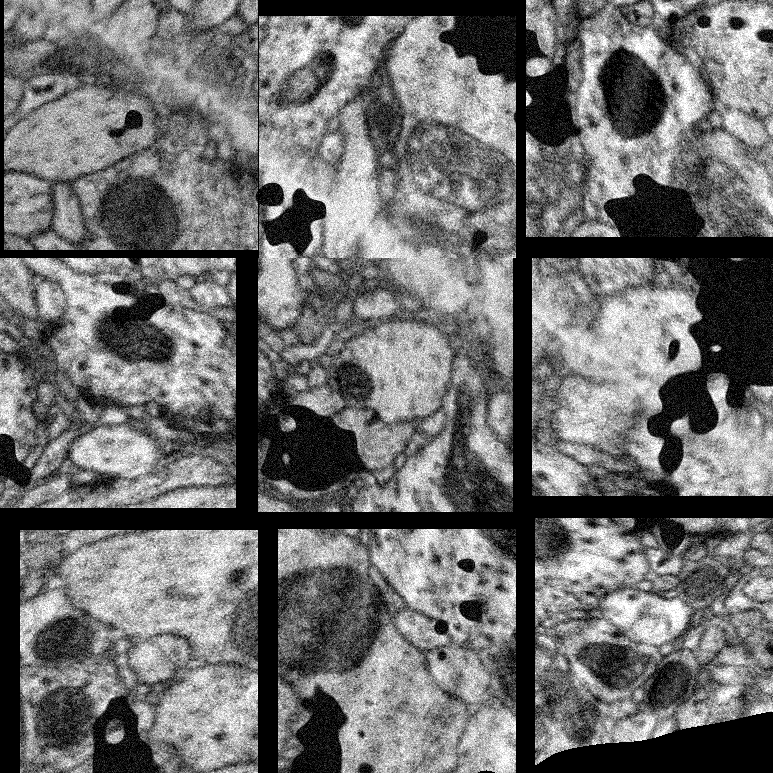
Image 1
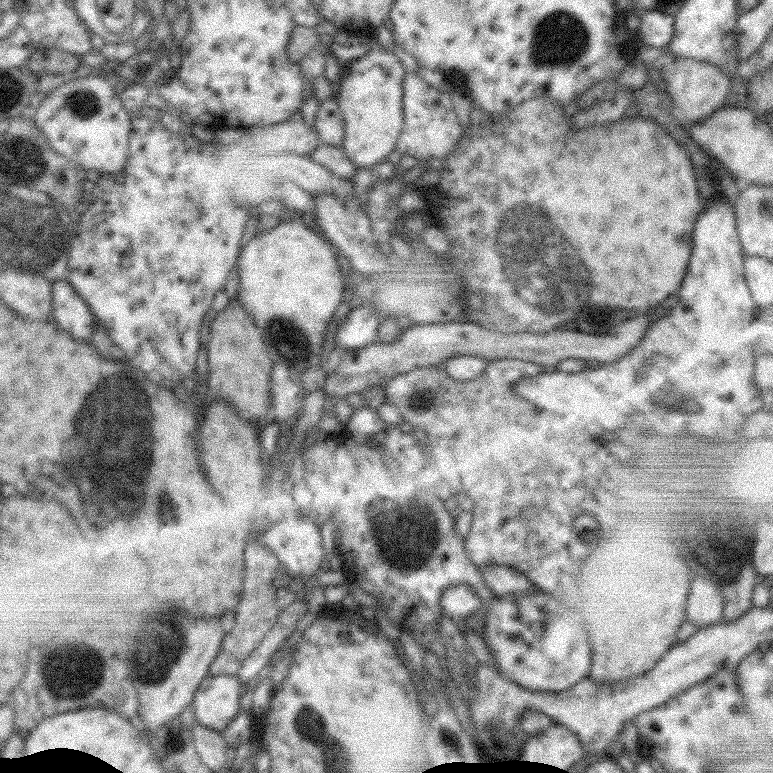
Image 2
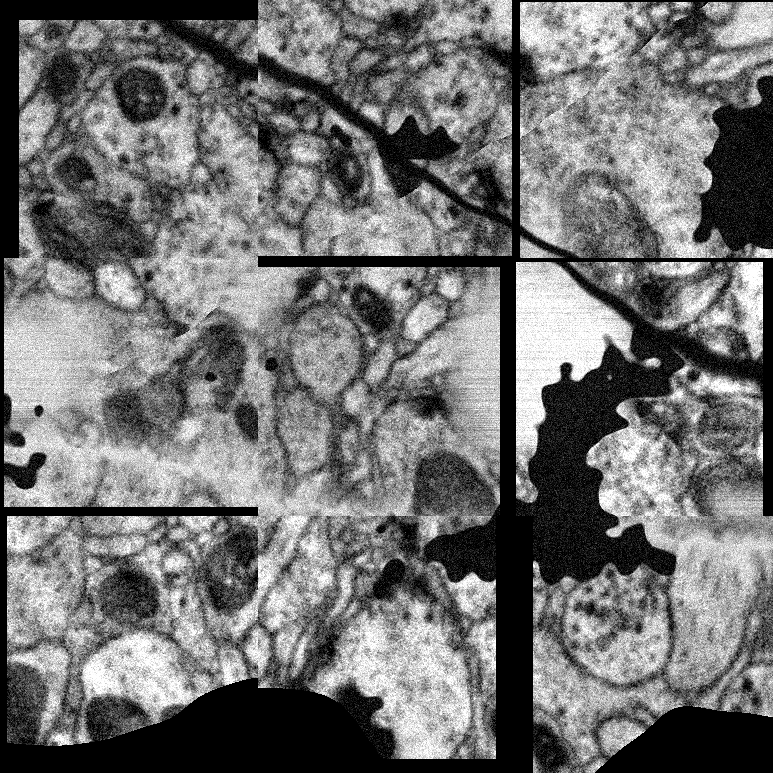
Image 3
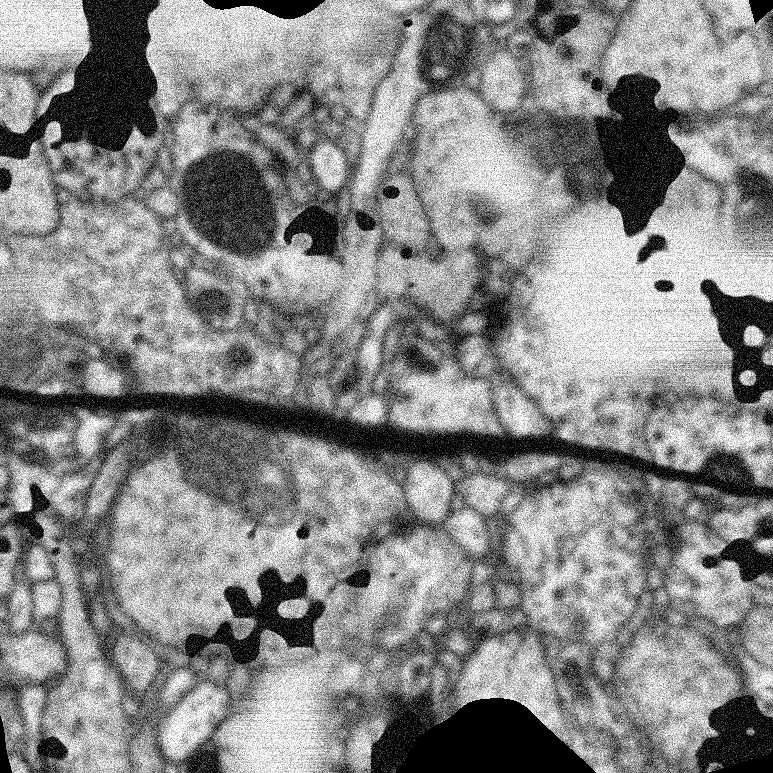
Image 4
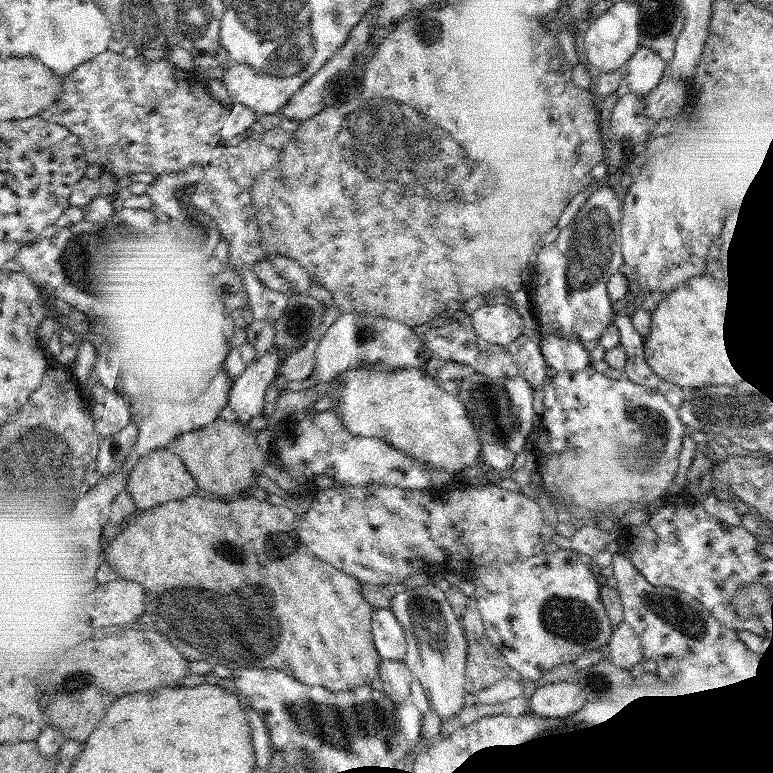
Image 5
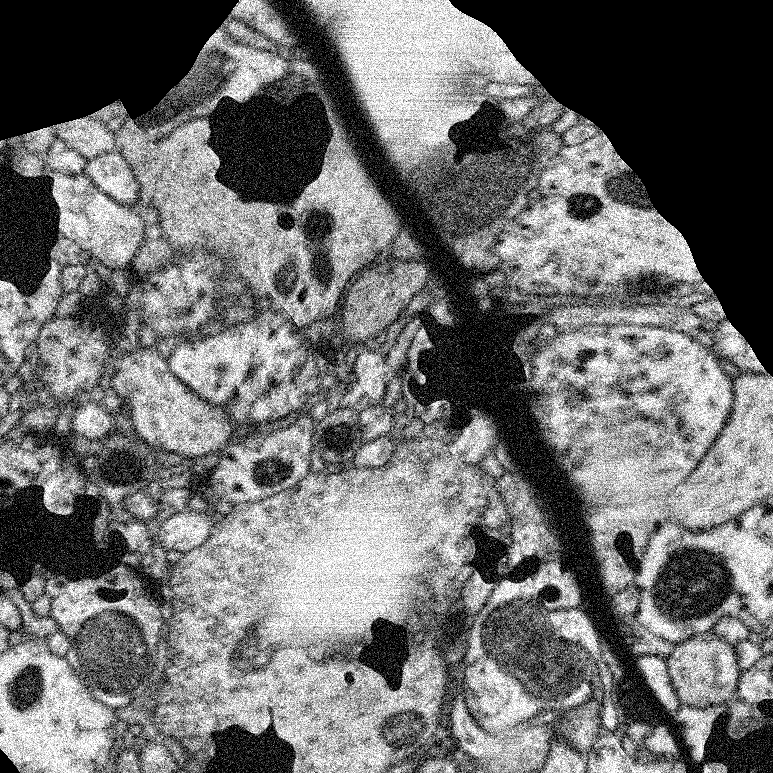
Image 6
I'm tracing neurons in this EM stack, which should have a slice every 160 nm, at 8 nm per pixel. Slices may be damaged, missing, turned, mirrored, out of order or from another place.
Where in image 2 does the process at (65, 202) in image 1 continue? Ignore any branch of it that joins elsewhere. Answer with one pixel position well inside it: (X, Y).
(502, 580)

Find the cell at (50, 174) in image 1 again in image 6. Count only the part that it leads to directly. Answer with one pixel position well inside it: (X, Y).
(768, 434)

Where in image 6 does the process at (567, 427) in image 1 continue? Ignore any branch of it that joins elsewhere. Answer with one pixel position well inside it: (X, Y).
(133, 537)

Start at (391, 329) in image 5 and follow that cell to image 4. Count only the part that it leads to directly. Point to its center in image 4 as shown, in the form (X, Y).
(365, 417)

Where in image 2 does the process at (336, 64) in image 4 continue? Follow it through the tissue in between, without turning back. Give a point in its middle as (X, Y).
(258, 614)

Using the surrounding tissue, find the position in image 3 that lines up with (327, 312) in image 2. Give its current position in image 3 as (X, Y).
(417, 290)

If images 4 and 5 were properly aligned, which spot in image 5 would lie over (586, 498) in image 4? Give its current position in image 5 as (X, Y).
(560, 467)

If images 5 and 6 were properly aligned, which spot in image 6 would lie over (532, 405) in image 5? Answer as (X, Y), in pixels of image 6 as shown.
(99, 489)

